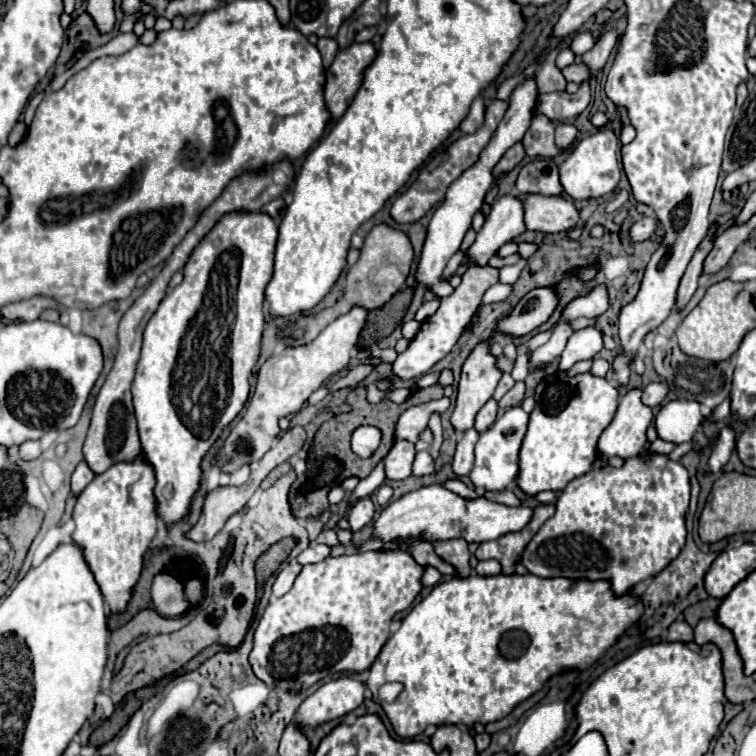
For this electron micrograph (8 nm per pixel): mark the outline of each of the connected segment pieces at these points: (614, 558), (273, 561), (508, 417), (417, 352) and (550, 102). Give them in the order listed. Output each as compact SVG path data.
M640 454L634 458L628 458L620 468L610 468L610 466L602 466L602 468L594 468L588 474L582 474L578 478L574 478L560 494L560 502L556 504L556 514L552 518L548 518L542 528L532 536L532 540L528 542L528 546L522 552L522 564L526 566L526 570L530 574L542 576L542 578L554 578L554 576L566 576L566 578L590 578L590 580L600 580L600 578L608 578L612 582L612 590L614 594L624 594L630 592L638 582L646 580L648 576L656 576L660 570L664 570L682 550L684 542L686 542L686 524L684 524L684 516L688 512L688 504L690 504L690 476L688 470L680 464L670 460L668 456L660 456L660 454Z
M284 538L280 542L276 542L270 550L266 550L258 562L256 562L256 574L258 574L258 592L264 592L264 584L266 580L280 568L280 564L288 558L288 554L294 548L294 540L292 538Z
M508 408L502 418L498 418L486 432L480 434L476 442L476 462L470 472L470 480L476 488L488 490L488 492L500 492L508 488L516 478L518 478L518 456L520 456L520 446L524 440L524 434L528 430L528 414L520 408Z
M478 264L468 266L468 270L462 276L460 286L452 292L452 296L440 300L440 308L436 310L436 314L426 318L420 324L420 330L414 336L414 340L410 340L408 348L402 354L398 354L396 362L392 364L394 376L400 376L404 380L412 380L412 378L418 378L418 376L430 372L432 366L438 364L454 348L454 344L458 342L460 334L464 332L464 328L474 318L478 306L482 306L482 296L498 280L500 280L500 270L494 268L494 266L488 266L488 264L486 266L478 266Z
M588 82L580 84L576 94L568 92L550 92L540 94L540 112L550 122L568 122L574 120L590 102L590 86Z

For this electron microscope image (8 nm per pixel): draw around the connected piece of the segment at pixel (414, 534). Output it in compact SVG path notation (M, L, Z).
M422 486L420 490L408 492L402 498L388 504L380 516L374 520L372 538L382 542L382 550L404 550L410 552L408 540L422 538L430 544L438 540L464 538L466 542L486 542L494 540L502 534L522 530L532 518L532 510L528 506L510 508L498 502L492 502L486 496L478 498L462 498L444 486Z

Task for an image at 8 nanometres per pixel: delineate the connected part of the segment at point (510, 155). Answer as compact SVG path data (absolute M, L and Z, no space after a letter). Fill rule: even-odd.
M514 144L514 146L502 156L502 160L496 164L494 176L502 174L502 172L510 172L522 158L524 158L524 148L522 148L522 144Z

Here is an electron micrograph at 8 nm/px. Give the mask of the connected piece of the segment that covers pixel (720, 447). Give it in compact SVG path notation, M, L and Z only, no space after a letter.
M724 426L718 434L718 440L716 440L716 446L710 454L710 460L708 460L708 468L712 472L720 472L722 466L730 460L730 454L734 452L734 442L736 442L736 434L730 426Z

